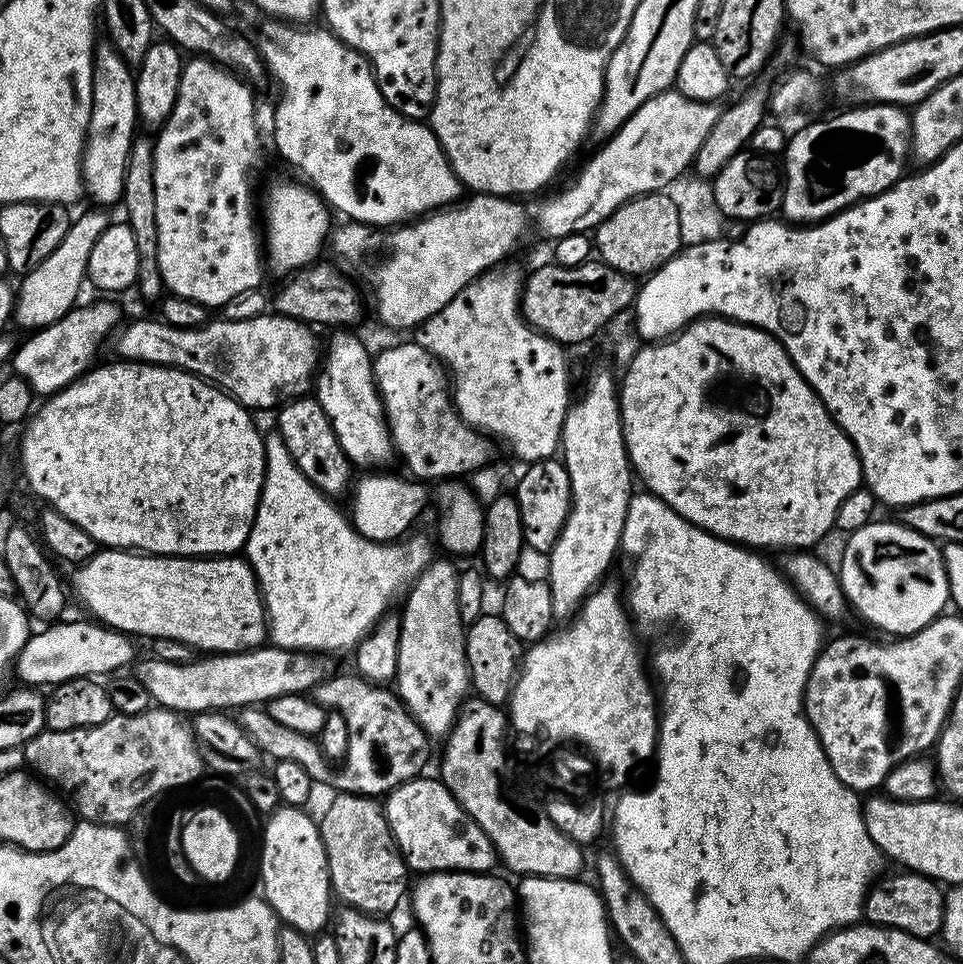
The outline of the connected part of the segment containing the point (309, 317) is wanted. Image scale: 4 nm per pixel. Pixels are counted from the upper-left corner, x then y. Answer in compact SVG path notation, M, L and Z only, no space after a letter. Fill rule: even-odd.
M315 264L291 273L287 277L288 282L277 290L271 307L277 313L309 326L324 323L359 325L361 323L360 300L356 297L355 286L347 280L349 277L343 271L335 272L328 264Z

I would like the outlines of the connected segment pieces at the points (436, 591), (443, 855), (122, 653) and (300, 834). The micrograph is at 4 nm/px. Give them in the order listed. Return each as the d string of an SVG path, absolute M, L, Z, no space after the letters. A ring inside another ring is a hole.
M433 559L420 571L420 575L412 581L407 589L408 601L404 604L404 612L400 616L400 645L398 646L398 662L396 663L395 691L403 705L424 731L429 734L447 733L456 719L461 704L470 692L468 659L464 653L465 625L460 622L458 614L458 582L460 572L448 560Z
M417 778L402 784L402 798L406 806L406 817L394 826L392 837L400 847L404 863L416 874L430 872L479 872L488 874L497 867L496 848L490 842L486 830L470 818L466 809L452 797L452 791L443 780Z
M80 620L77 624L60 624L64 622L52 622L41 632L33 631L29 635L28 641L22 646L22 650L14 661L14 676L20 680L25 680L25 685L36 686L32 684L48 684L47 686L55 686L57 684L65 684L68 680L77 678L100 678L103 677L103 672L107 674L115 673L117 670L124 668L133 663L134 655L132 656L133 641L129 639L123 632L117 632L99 622L91 622Z
M280 806L268 821L263 821L263 830L262 838L268 843L268 852L264 852L264 868L268 879L266 900L276 903L277 917L287 927L297 928L305 934L323 933L330 920L330 881L319 823L315 819L311 820L299 807Z

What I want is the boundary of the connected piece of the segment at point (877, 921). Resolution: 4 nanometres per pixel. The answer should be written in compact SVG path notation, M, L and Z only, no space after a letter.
M907 870L892 871L896 872L889 876L881 875L869 887L864 898L863 919L878 928L902 930L919 940L931 941L939 937L944 926L945 889L929 876Z

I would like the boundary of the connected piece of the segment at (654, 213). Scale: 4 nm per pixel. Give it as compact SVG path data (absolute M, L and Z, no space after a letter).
M663 191L649 192L646 196L629 200L621 208L614 210L614 214L596 225L594 235L596 248L600 251L599 259L632 278L638 277L639 272L655 272L682 247L678 209Z

